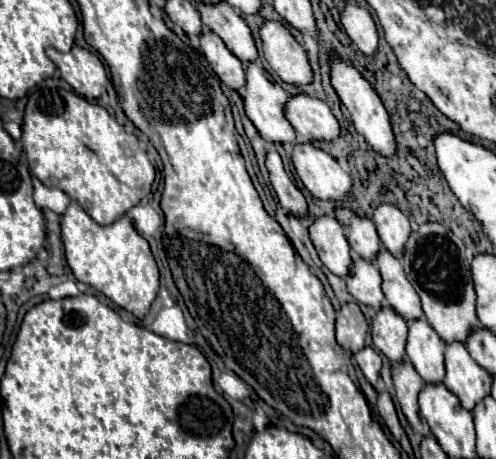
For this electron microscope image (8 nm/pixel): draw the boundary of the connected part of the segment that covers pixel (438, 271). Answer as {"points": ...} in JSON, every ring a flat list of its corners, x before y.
{"points":[[414,224,402,256,402,268,422,300,422,310,426,314,428,324,440,334,444,342,464,342,466,336,478,326,474,308,476,294,472,288,470,264,466,258,464,242,444,224]]}

